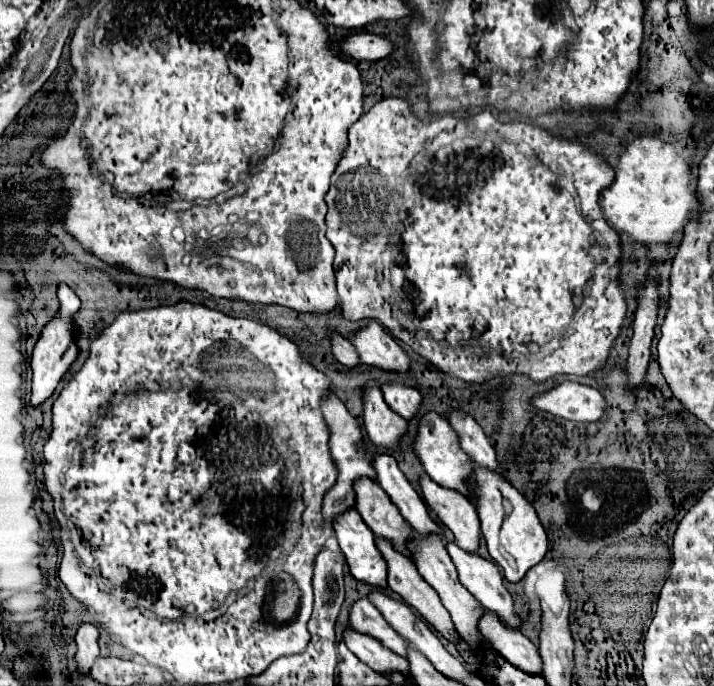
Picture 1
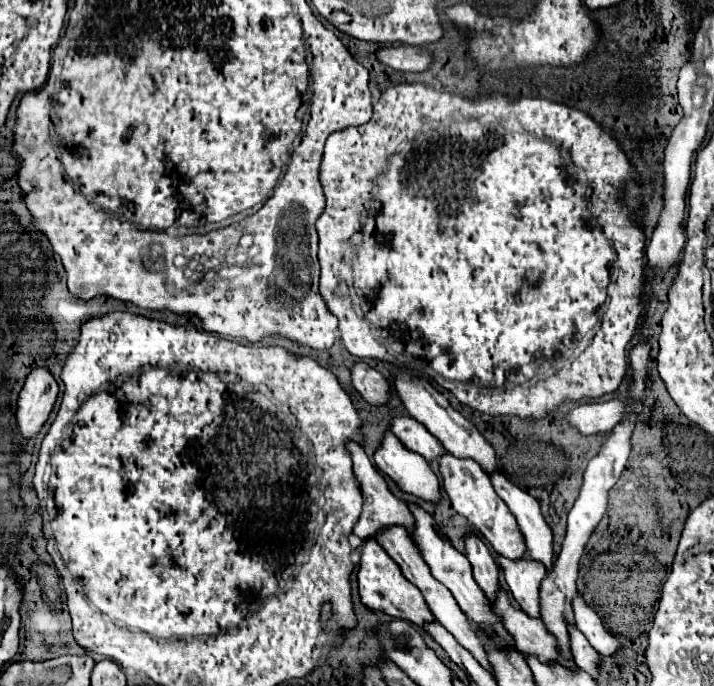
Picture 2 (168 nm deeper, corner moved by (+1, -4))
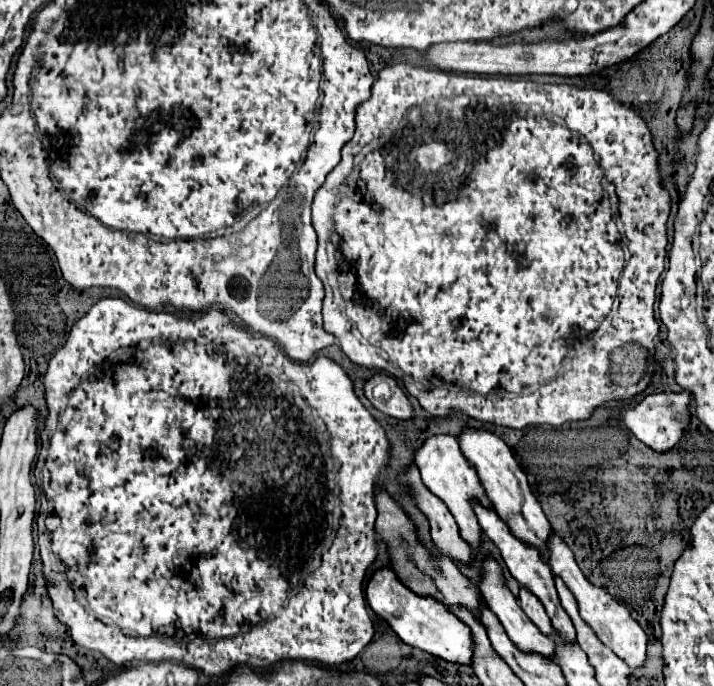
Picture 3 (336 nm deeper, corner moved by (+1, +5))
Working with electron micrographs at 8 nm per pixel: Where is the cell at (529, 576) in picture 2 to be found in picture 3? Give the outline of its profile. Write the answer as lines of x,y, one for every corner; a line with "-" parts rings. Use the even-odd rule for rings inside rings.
520,587
520,607
522,611
528,615
528,619
540,629
544,631
544,635
550,635
552,633
552,625
550,625
550,619
544,611
544,605
540,603
540,599
536,599
536,595
532,595
532,591
528,591
526,587

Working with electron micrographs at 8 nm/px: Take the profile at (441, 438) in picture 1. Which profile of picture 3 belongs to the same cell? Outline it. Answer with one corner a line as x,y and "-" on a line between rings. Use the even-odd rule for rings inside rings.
472,499
470,505
472,505
474,513
476,513
476,519
478,519
482,531
484,531
484,533
494,541
494,545
500,549
502,559
504,559
508,571
512,573
512,577
514,577
516,581
520,581
520,585
528,587
528,589
542,601
542,605
544,605
544,609
546,609
546,613
548,613
548,617
550,617
550,621
552,621
552,627
554,627
556,631
560,631
560,635
564,635
564,639
574,641
574,639
576,639
576,633
574,633
572,621
568,619
566,611
560,607
558,593
556,593
556,587
554,587
554,575
552,575
550,567
542,561
542,557
540,557
540,553
536,551
536,547
532,547
532,545
528,545
528,543
522,543
522,539
518,539
518,537
510,531
508,523
506,523
494,509
484,507
478,499

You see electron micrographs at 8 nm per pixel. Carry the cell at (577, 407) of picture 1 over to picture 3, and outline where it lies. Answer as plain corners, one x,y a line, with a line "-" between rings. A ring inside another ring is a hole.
682,391
682,393
652,393
652,395
646,395
638,405
624,407
624,409
612,409
612,413
642,443
646,443
654,451
668,451
680,441
680,435
682,435
682,431
684,431
684,427
690,419
688,403
690,403
688,391

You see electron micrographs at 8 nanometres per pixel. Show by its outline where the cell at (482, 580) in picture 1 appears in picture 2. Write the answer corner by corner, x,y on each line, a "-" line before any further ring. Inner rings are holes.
504,590
500,592
500,596
498,596
496,604
492,606
492,610
502,618
506,630
516,640
516,648
522,654
540,656
540,660
562,664
568,670
578,668
574,658
572,660
560,660
560,652
556,652
556,638
544,628
544,622
528,618
520,610
514,610
510,600
508,600
508,594

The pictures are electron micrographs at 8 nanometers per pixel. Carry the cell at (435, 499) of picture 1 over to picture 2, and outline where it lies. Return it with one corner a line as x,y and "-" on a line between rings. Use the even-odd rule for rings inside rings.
468,536
466,538
466,556
472,564
472,570
474,570
474,580
478,582
478,586
484,590
486,598
490,602
496,602
496,596
498,592
502,590
500,586
500,566
496,564
490,548
476,536

